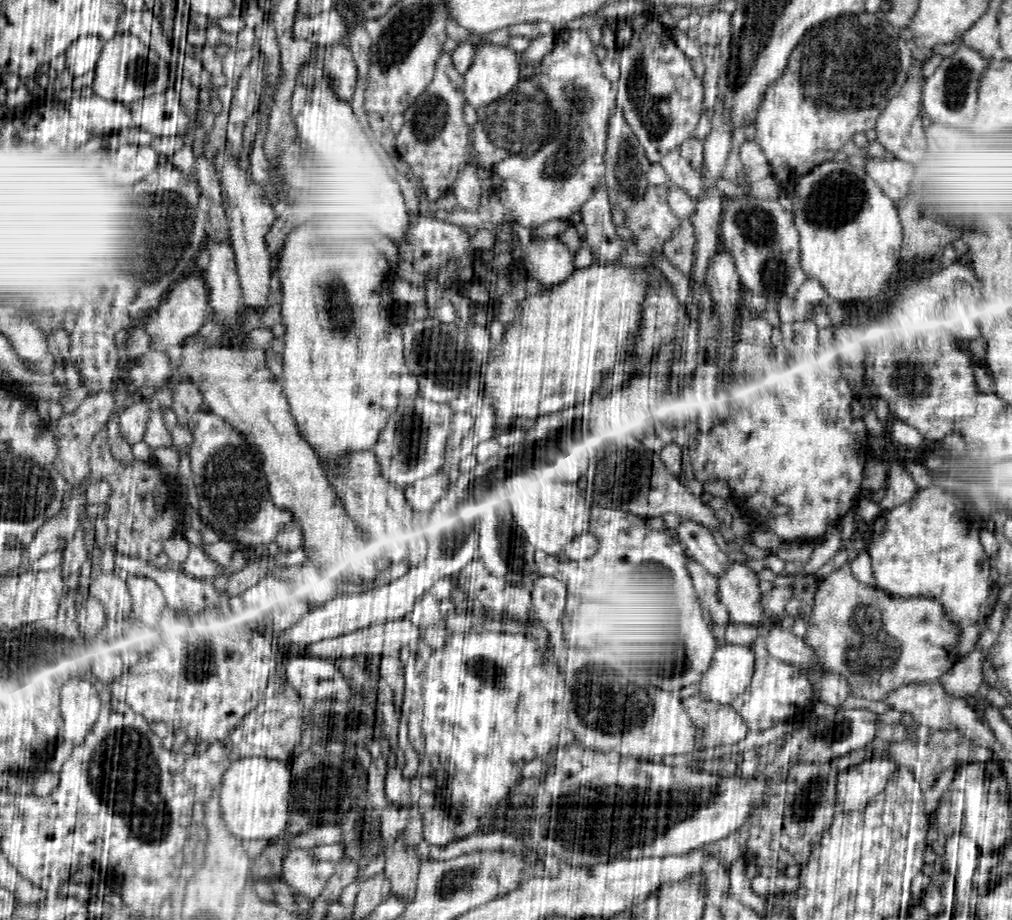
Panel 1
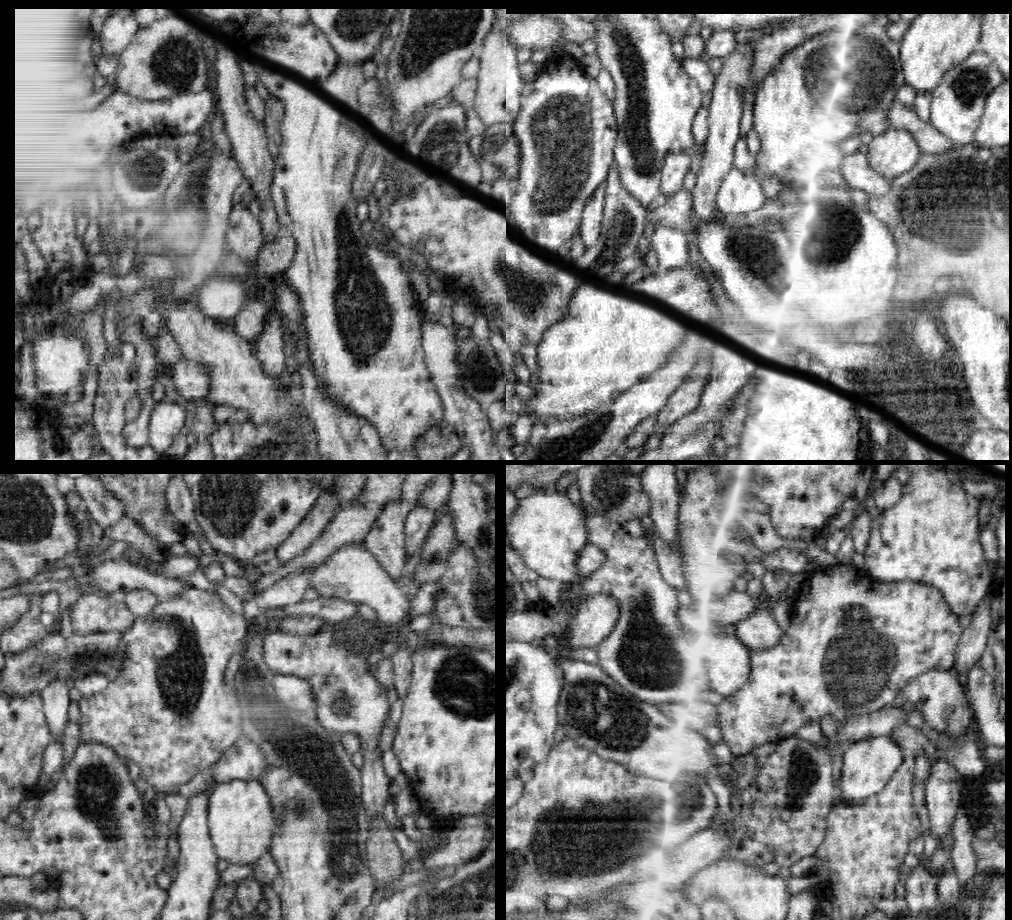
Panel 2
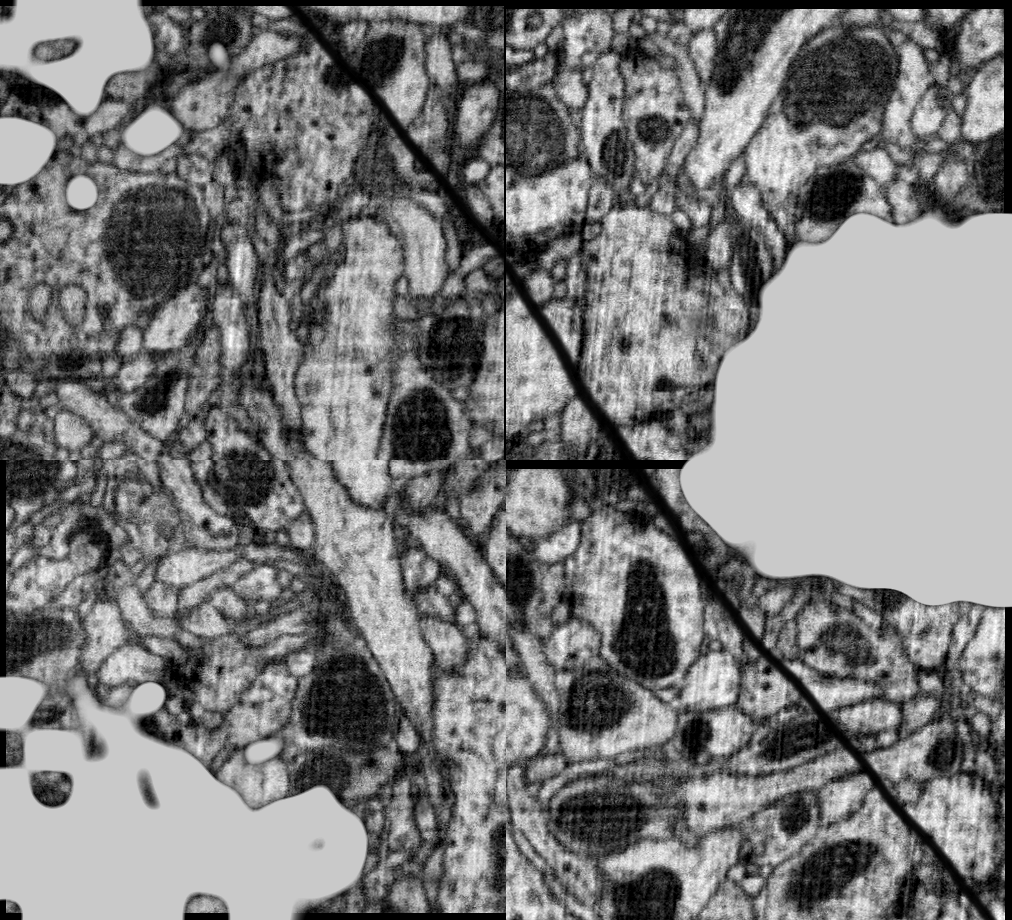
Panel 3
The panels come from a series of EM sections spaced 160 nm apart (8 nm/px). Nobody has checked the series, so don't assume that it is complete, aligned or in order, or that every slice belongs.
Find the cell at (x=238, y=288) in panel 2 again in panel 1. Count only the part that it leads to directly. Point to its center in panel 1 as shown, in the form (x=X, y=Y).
(x=184, y=314)

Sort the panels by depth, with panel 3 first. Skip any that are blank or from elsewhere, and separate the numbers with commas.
3, 1, 2

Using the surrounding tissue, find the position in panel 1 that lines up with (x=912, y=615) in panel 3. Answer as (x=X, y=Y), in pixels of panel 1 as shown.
(x=932, y=600)

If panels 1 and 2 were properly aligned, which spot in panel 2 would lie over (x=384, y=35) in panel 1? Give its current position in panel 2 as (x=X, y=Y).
(x=397, y=59)

